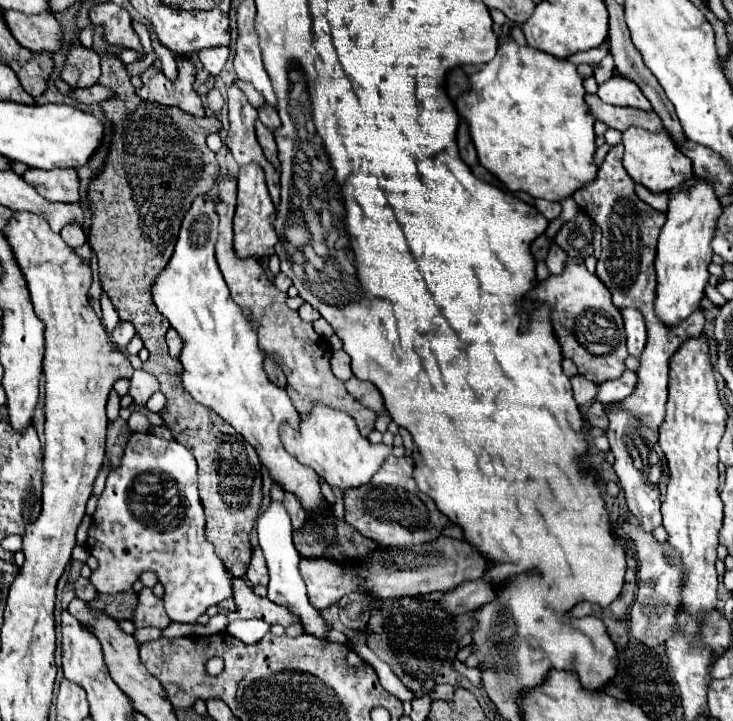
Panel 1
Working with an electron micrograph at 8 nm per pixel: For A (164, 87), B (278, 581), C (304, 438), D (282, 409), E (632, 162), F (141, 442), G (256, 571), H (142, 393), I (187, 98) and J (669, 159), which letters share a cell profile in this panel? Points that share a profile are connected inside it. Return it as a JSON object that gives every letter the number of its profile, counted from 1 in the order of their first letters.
{"A":1,"B":2,"C":3,"D":4,"E":5,"F":6,"G":7,"H":8,"I":1,"J":5}

